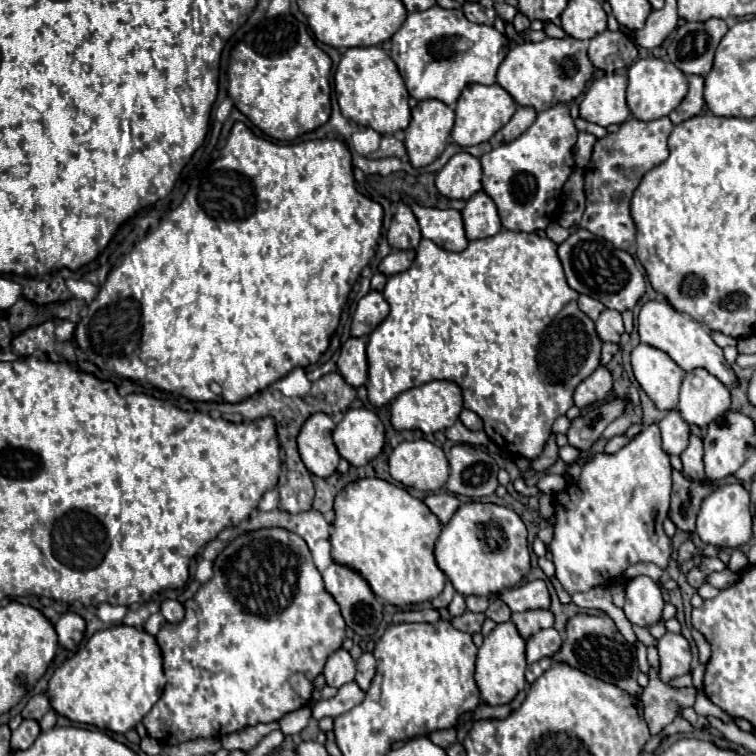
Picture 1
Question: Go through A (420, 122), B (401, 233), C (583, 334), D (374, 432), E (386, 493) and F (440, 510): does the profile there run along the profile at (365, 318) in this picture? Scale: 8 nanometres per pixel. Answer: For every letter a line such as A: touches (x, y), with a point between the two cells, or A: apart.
A: apart
B: apart
C: touches (384, 318)
D: apart
E: apart
F: apart

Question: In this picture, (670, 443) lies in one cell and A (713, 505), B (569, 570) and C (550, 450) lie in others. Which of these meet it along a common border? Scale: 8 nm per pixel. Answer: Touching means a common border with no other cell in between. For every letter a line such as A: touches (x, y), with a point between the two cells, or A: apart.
A: apart
B: touches (661, 440)
C: apart

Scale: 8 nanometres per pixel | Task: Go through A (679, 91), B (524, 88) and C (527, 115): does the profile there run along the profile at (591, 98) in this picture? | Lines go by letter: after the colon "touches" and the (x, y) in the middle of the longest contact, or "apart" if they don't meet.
A: touches (625, 94)
B: touches (583, 91)
C: apart

